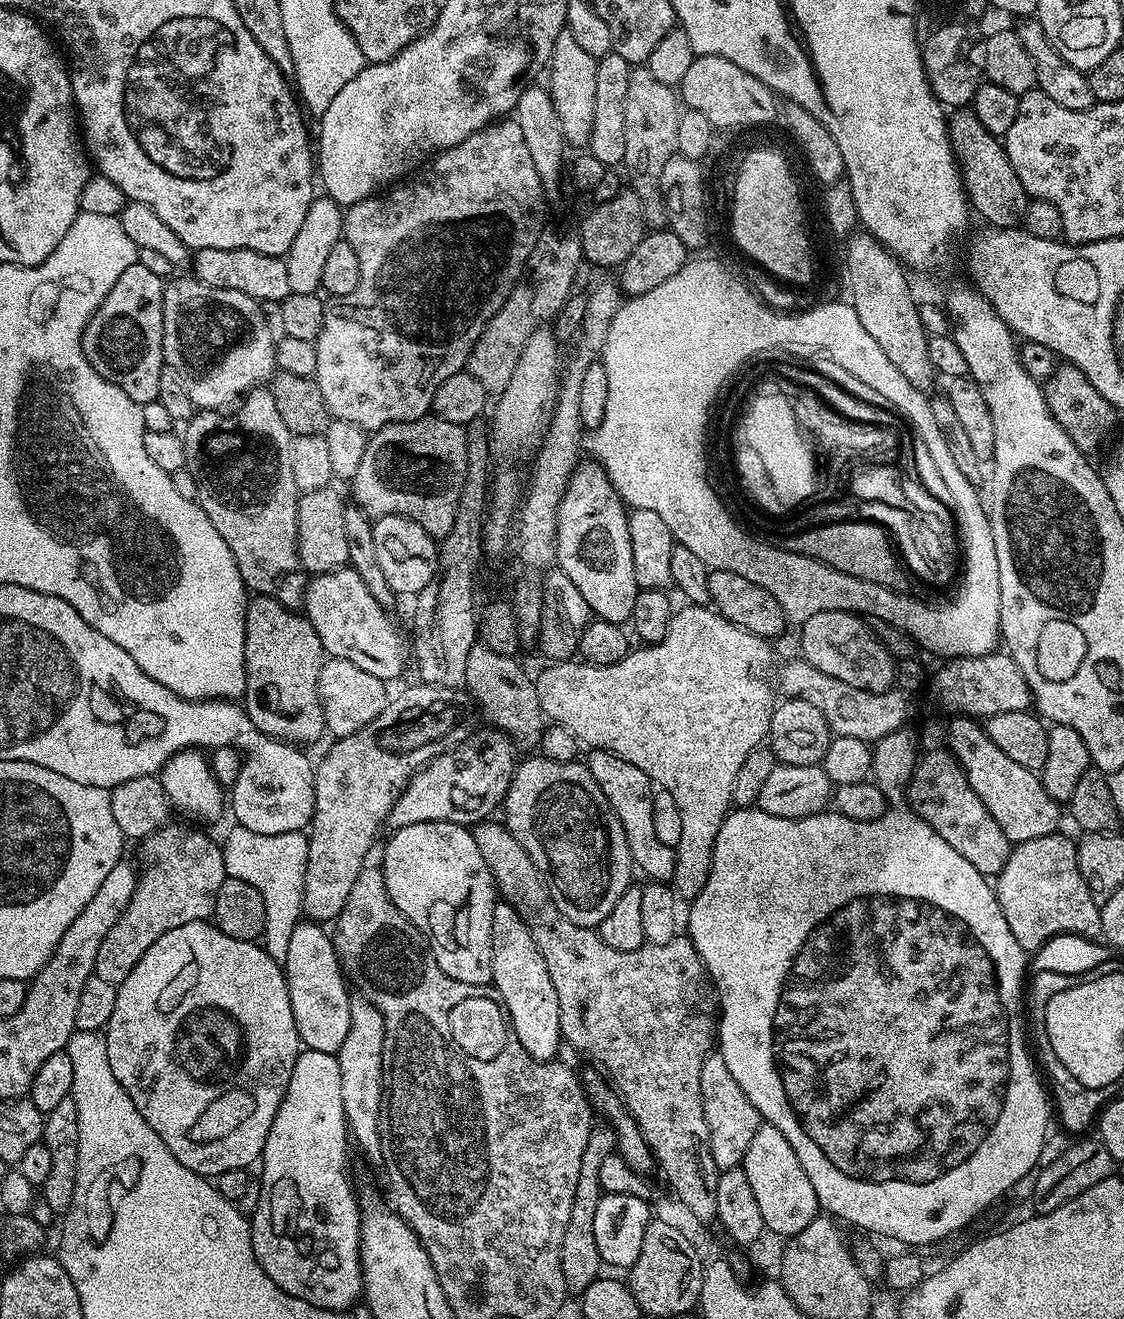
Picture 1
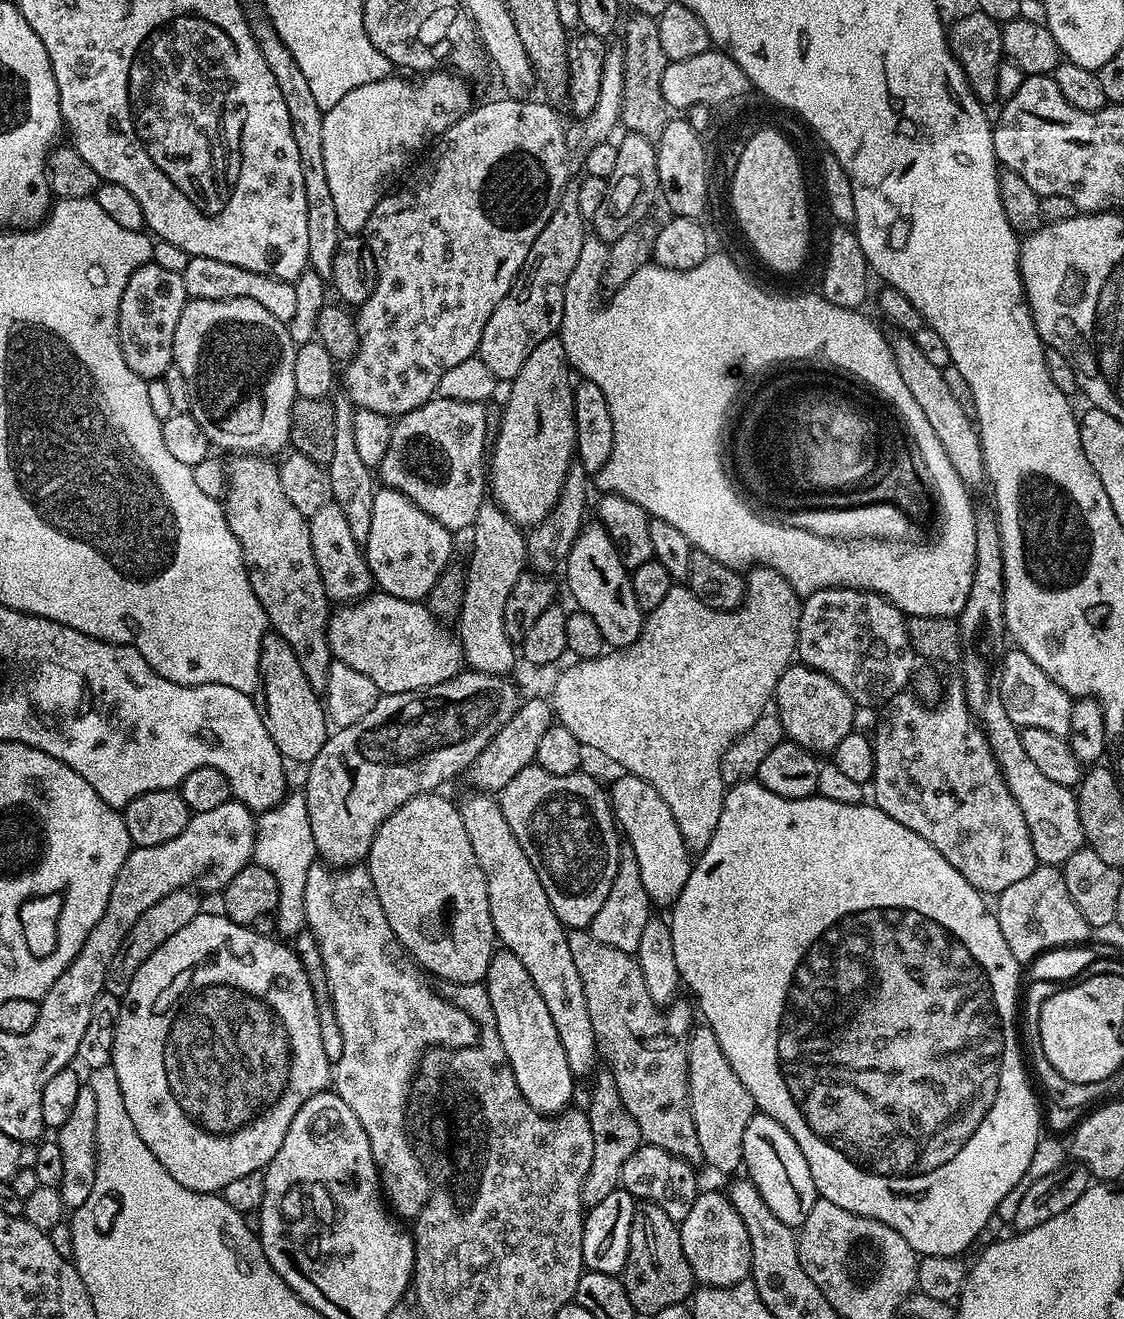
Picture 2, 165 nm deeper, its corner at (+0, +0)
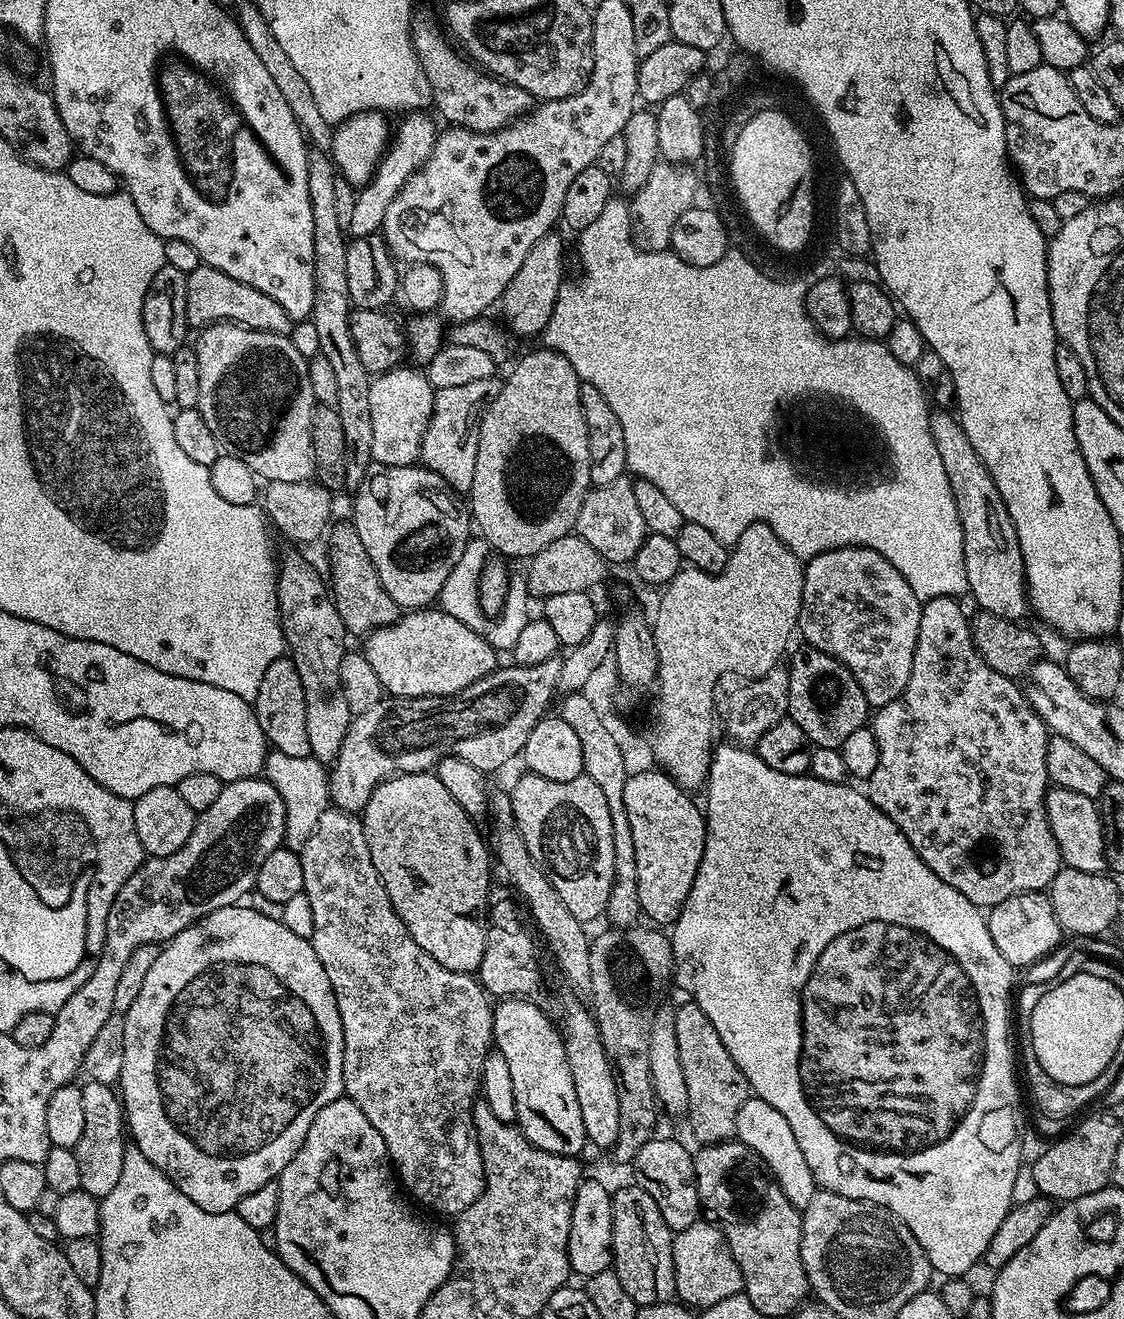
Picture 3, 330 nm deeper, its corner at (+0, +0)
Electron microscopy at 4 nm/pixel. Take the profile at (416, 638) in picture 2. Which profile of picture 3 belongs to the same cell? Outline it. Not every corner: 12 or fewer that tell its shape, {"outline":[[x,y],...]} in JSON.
{"outline":[[439,607],[363,637],[389,696],[456,696],[497,649]]}

